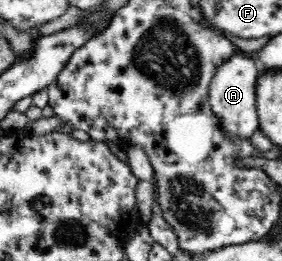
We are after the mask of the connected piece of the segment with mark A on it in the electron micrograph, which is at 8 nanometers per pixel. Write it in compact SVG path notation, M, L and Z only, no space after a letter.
M234 53L228 61L218 66L212 81L208 86L208 101L212 116L216 118L221 136L228 141L249 139L259 129L259 118L256 110L256 78L261 68L258 61L250 59L247 55Z

